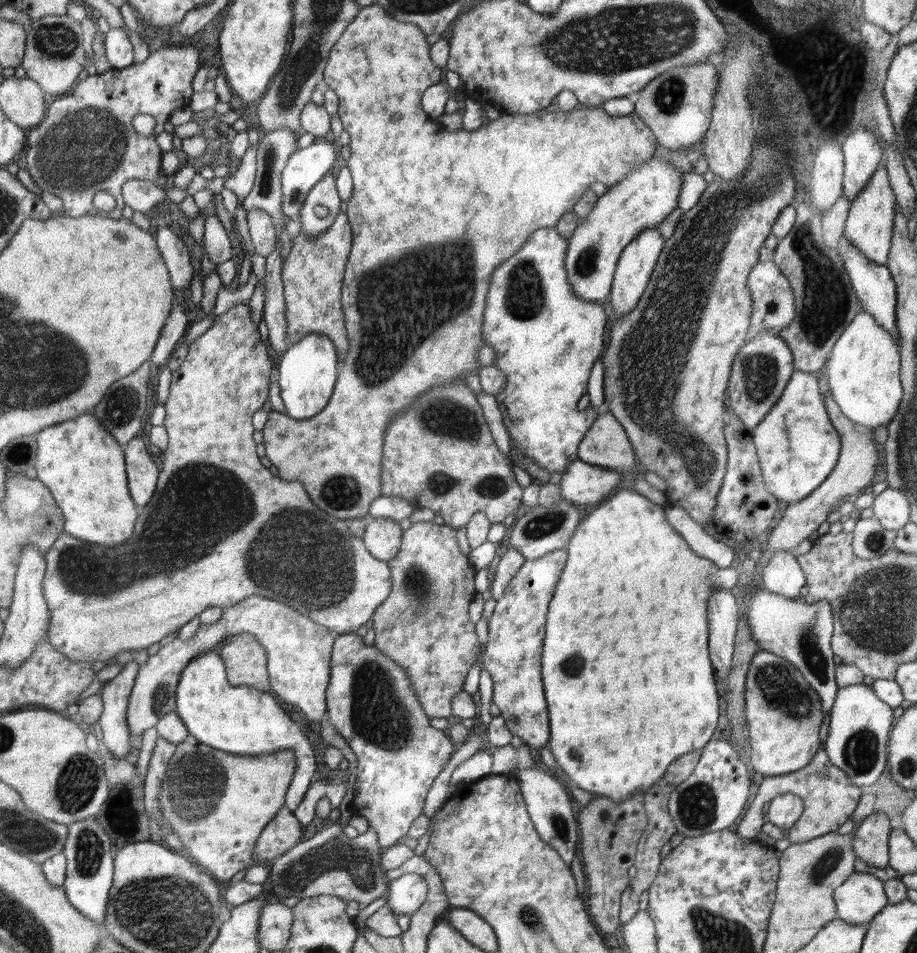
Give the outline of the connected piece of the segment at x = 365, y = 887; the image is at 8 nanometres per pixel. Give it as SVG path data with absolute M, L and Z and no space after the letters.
M339 820L334 821L330 828L314 834L309 840L300 841L282 856L276 857L266 885L272 896L283 899L329 894L341 898L344 903L356 901L360 906L366 906L385 896L388 890L389 881L380 862L381 853L374 828L368 828L365 834L358 834L355 839L349 839Z

